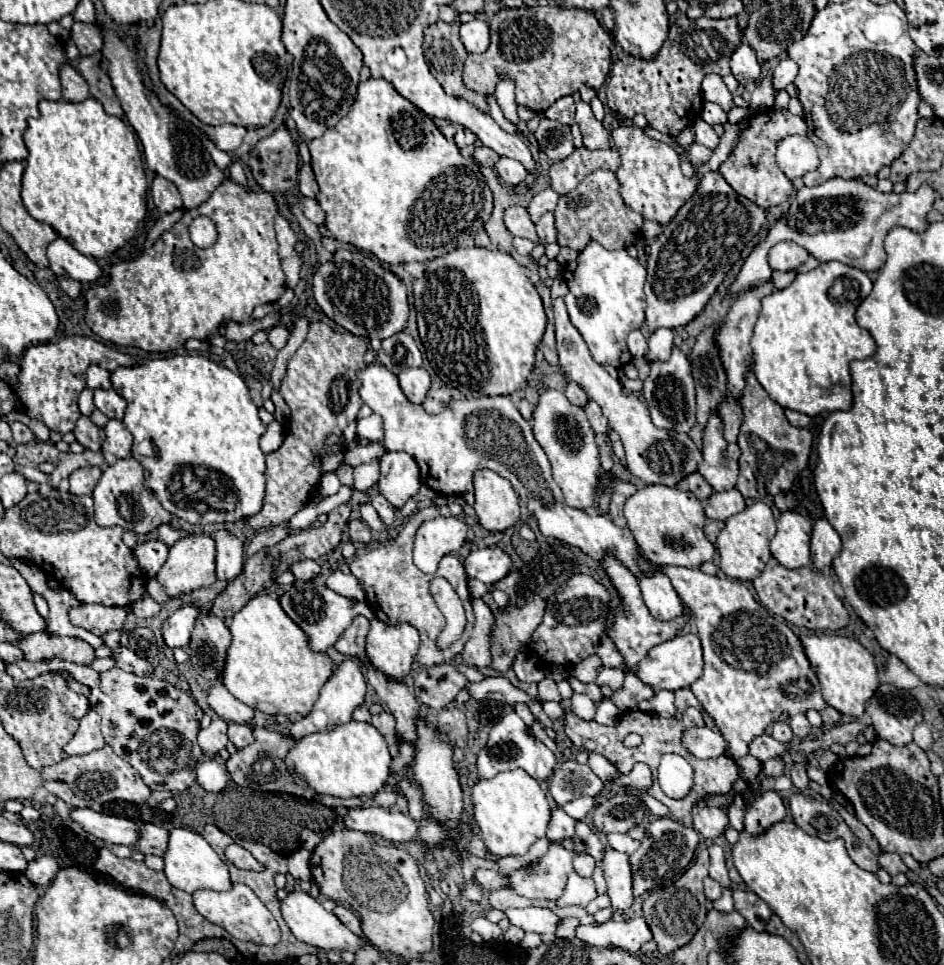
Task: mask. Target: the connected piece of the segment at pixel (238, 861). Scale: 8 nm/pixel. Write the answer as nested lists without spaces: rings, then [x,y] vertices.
[[[230,844],[230,846],[226,848],[226,858],[228,858],[232,864],[236,864],[238,868],[244,868],[244,870],[256,870],[256,872],[262,872],[262,870],[264,870],[264,866],[262,866],[248,850],[244,850],[244,848],[238,846],[238,844]]]

